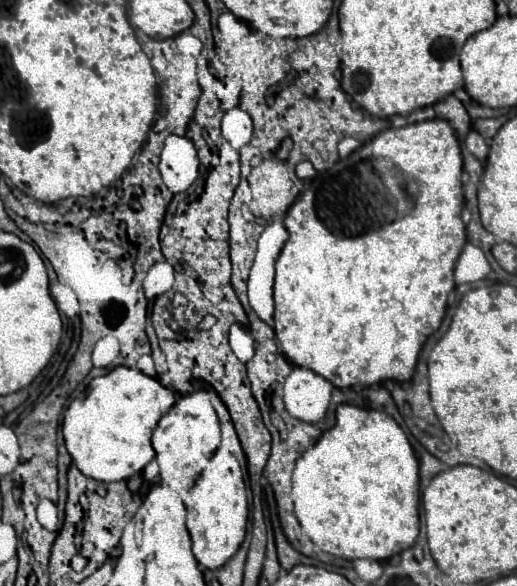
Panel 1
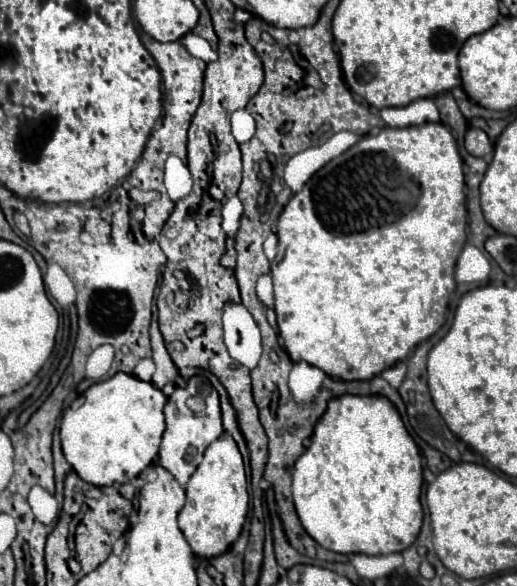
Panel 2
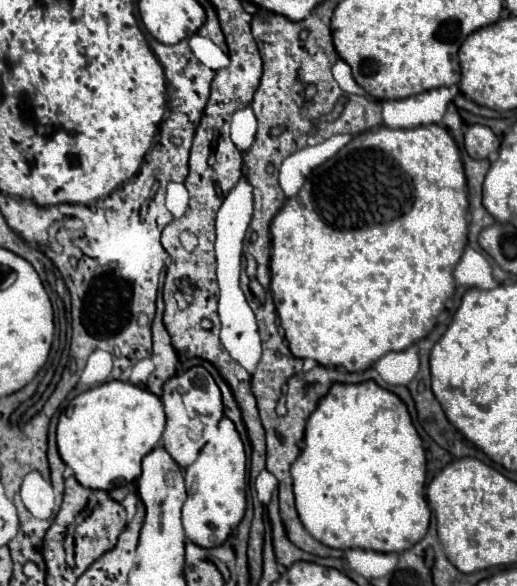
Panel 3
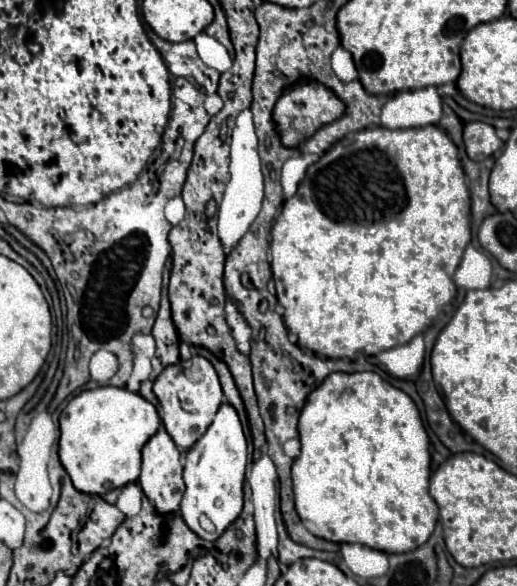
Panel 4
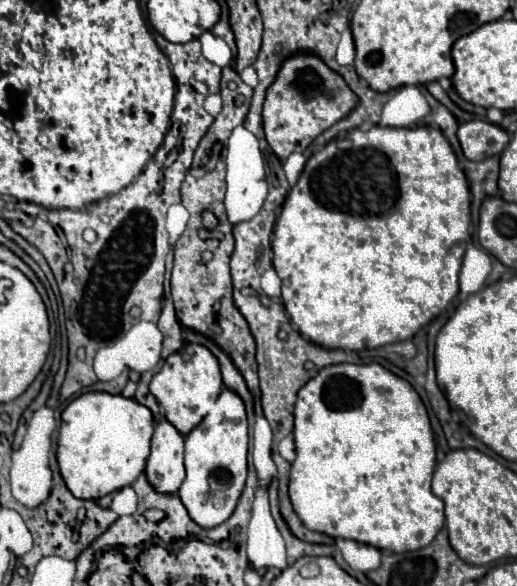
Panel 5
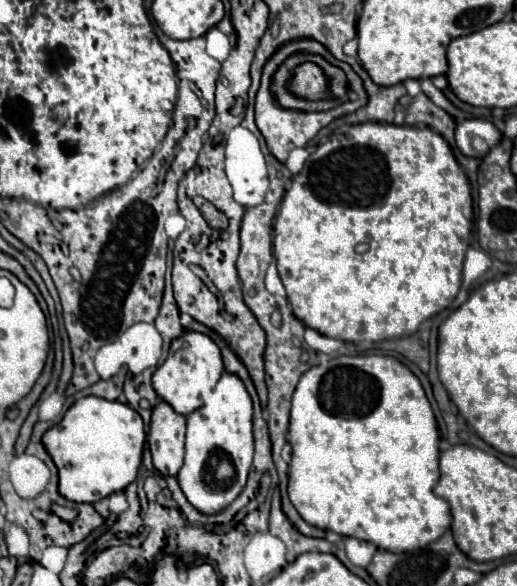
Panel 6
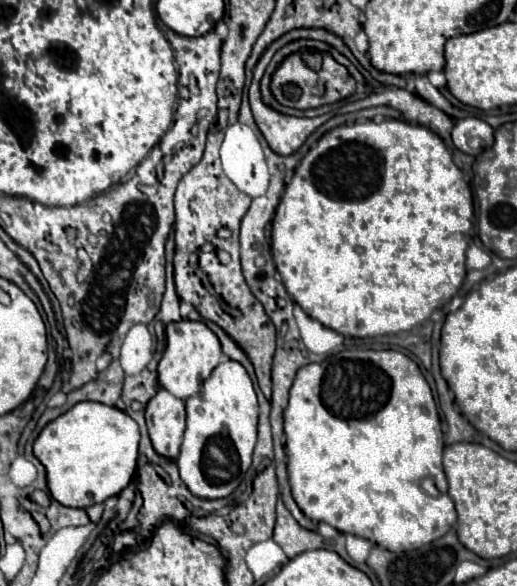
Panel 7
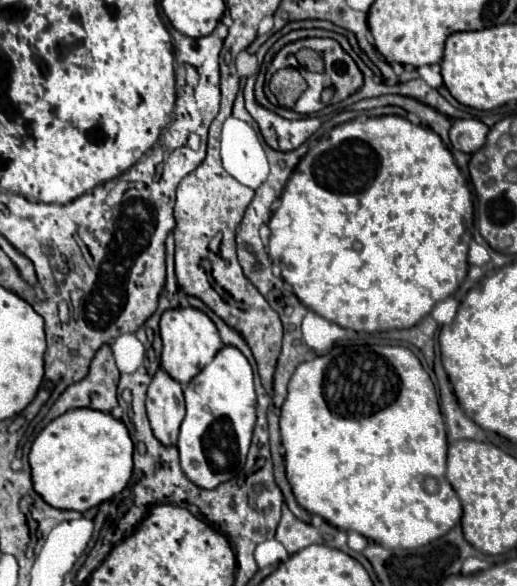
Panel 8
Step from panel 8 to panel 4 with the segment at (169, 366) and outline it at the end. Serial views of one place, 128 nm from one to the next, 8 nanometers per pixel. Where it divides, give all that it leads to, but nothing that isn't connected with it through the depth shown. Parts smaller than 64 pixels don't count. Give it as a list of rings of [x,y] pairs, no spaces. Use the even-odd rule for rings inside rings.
[[[202,356],[192,358],[188,364],[188,368],[184,368],[182,364],[166,368],[166,372],[162,372],[162,376],[158,376],[158,380],[154,382],[154,394],[160,400],[160,418],[164,422],[164,428],[174,440],[174,444],[184,452],[188,452],[194,446],[194,442],[204,436],[204,432],[214,420],[216,410],[224,402],[218,374],[212,368],[212,364]]]

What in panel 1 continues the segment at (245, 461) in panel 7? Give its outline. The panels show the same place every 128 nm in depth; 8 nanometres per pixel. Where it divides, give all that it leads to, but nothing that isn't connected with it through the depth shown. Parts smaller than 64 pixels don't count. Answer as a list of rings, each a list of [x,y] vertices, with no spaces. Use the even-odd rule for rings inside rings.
[[[220,446],[186,494],[184,504],[188,508],[186,528],[192,538],[192,552],[196,560],[210,570],[222,568],[244,542],[248,524],[248,494],[236,456]]]

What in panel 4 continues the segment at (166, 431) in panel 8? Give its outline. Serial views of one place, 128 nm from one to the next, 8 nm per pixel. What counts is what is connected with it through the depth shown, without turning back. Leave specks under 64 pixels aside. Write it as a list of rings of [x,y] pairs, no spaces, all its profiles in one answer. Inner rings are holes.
[[[164,428],[158,430],[156,436],[150,438],[150,442],[142,450],[142,474],[140,474],[140,488],[146,494],[146,498],[154,504],[156,512],[162,518],[168,518],[172,514],[180,512],[180,500],[184,494],[184,480],[182,480],[182,452],[172,442],[172,438],[166,434]]]

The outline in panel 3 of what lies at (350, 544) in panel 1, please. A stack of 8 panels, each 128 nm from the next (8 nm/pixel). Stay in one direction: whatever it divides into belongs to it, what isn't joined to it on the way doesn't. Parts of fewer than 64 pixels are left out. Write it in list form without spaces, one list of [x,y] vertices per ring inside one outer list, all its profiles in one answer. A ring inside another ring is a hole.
[[[372,380],[362,384],[334,384],[330,388],[306,424],[304,450],[290,472],[295,507],[304,528],[330,548],[402,552],[422,540],[428,530],[430,508],[424,500],[426,454],[422,440],[404,402]]]

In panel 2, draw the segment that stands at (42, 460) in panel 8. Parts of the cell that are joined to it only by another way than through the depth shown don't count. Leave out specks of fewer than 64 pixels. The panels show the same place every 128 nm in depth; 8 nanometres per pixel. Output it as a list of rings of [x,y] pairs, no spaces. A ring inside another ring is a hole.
[[[124,372],[92,384],[64,410],[60,420],[60,440],[66,460],[82,480],[98,488],[130,482],[158,456],[166,402],[164,392],[152,382]]]

